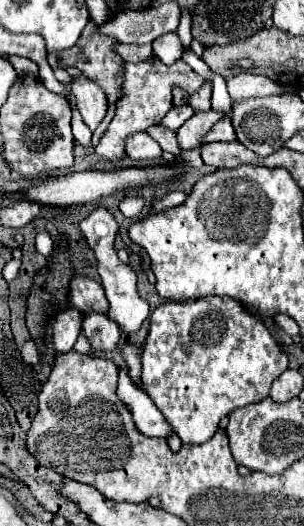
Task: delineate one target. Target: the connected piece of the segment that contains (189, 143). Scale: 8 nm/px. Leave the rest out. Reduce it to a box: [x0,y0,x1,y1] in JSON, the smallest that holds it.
[177,111,223,151]

